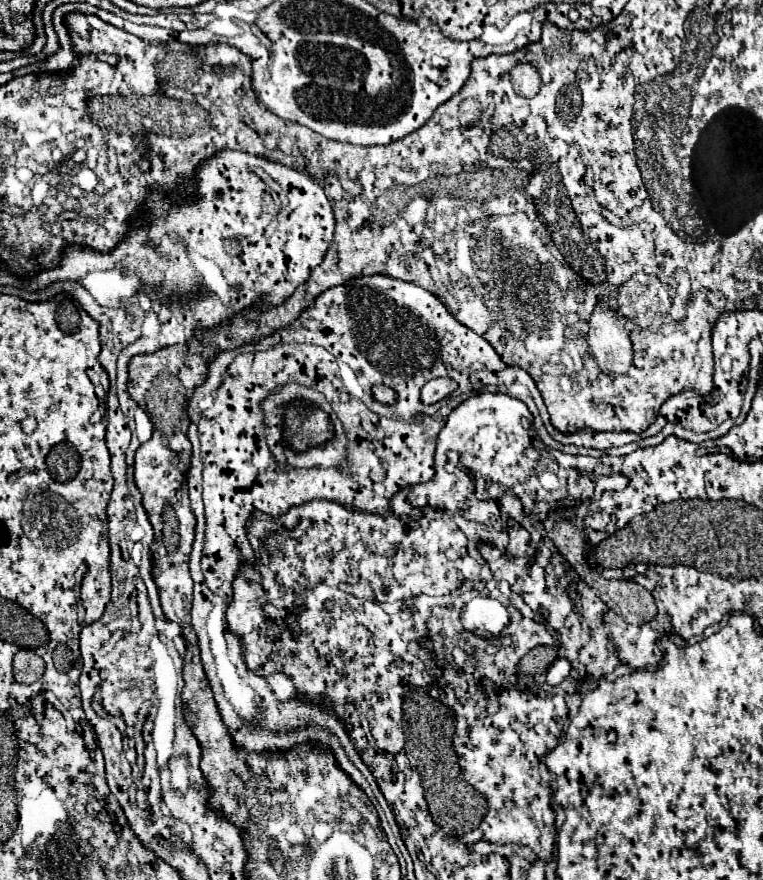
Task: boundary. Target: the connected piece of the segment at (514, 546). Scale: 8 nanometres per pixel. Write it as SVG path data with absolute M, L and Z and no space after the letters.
M510 522L507 525L507 531L509 534L509 544L507 546L507 552L510 552L511 557L531 557L535 556L535 548L531 546L531 538L528 530L521 524Z

